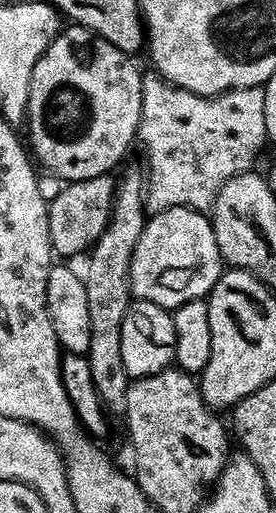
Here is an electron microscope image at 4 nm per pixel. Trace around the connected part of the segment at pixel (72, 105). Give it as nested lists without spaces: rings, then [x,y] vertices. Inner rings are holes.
[[[70,24],[67,27],[67,30],[65,27],[54,37],[52,44],[44,47],[40,60],[34,67],[32,80],[30,81],[30,91],[28,92],[28,108],[26,109],[24,126],[25,129],[30,129],[30,142],[28,138],[28,146],[36,159],[37,165],[43,171],[53,174],[55,178],[63,183],[69,184],[71,182],[83,182],[92,176],[110,174],[113,171],[113,166],[125,156],[126,149],[130,146],[130,141],[135,141],[138,133],[138,124],[141,120],[141,82],[143,75],[134,67],[135,59],[131,55],[125,54],[125,52],[120,48],[116,48],[108,40],[104,40],[98,34],[92,33],[87,26]]]

